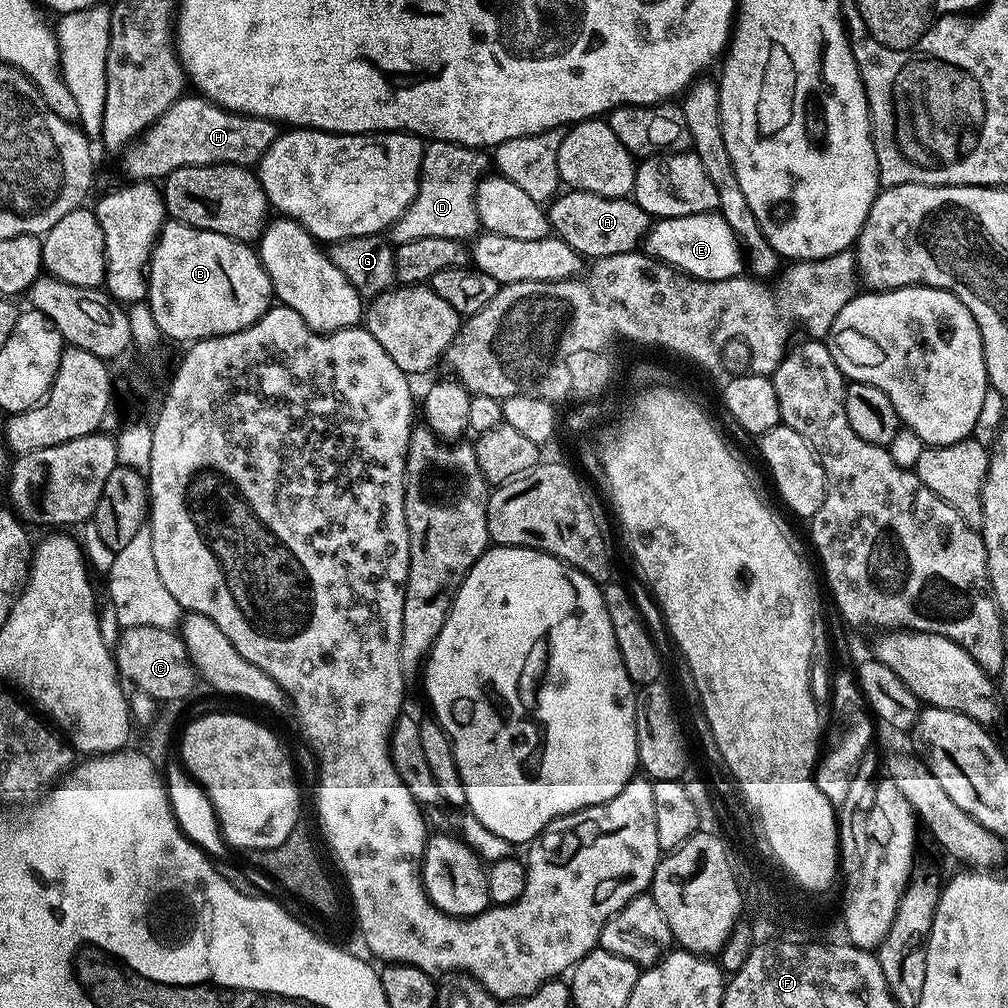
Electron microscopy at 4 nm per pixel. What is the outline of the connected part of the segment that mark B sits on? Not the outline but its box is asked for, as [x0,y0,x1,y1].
[146,219,272,342]

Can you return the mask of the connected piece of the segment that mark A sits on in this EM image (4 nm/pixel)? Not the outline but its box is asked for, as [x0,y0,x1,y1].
[546,190,650,258]

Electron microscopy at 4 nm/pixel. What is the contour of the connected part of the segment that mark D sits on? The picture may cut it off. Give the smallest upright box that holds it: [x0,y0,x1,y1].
[391,140,486,242]

